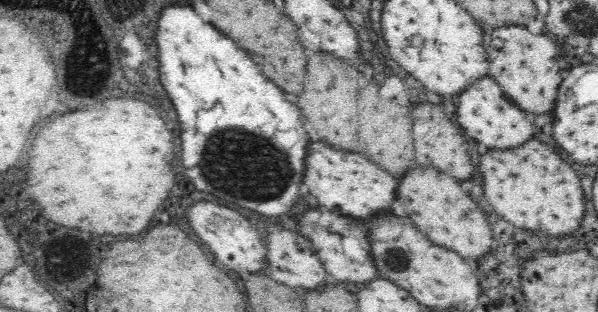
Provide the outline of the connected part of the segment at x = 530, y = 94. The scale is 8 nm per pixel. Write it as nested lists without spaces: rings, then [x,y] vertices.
[[[503,28],[485,36],[485,48],[489,54],[489,76],[501,86],[501,90],[525,112],[545,116],[555,108],[555,98],[569,62],[563,64],[563,52],[547,36],[535,36],[525,28]]]

